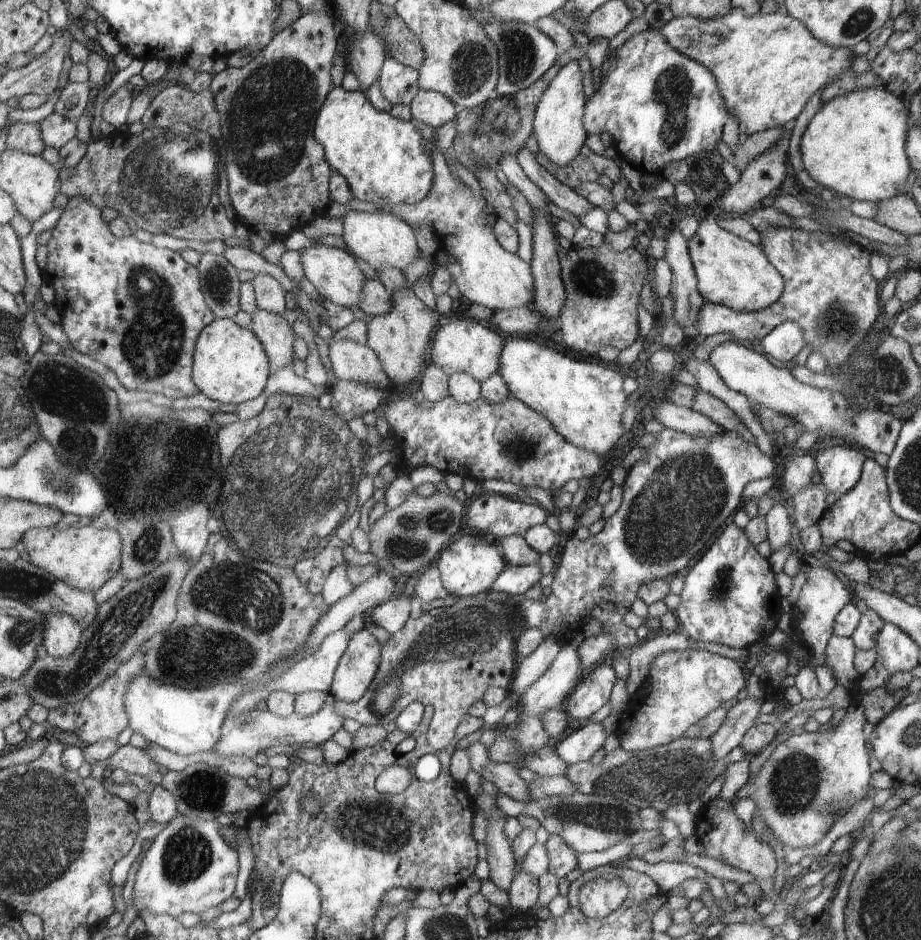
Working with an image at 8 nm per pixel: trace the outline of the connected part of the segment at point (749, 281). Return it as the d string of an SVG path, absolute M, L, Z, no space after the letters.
M708 211L699 222L696 233L687 241L689 255L697 278L697 287L705 302L724 305L735 311L749 313L768 308L781 297L784 278L770 264L758 245L722 230Z

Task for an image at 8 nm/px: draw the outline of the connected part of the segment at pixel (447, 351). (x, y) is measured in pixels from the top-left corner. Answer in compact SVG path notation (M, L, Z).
M463 316L448 317L434 336L434 346L429 360L447 375L464 372L483 383L499 372L501 350L506 341L492 328L486 328L474 320L466 320Z

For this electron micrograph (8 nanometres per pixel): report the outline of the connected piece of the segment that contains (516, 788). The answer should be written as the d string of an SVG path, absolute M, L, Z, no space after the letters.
M490 760L479 773L484 780L493 782L504 795L523 803L532 801L526 782L520 778L514 765Z

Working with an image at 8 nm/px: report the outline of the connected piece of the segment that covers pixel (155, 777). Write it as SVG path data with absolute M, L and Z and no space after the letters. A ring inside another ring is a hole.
M123 745L116 749L106 760L105 766L124 770L129 774L138 774L138 776L145 776L151 783L158 785L162 776L158 772L159 765L150 760L147 750L132 747L131 745Z

